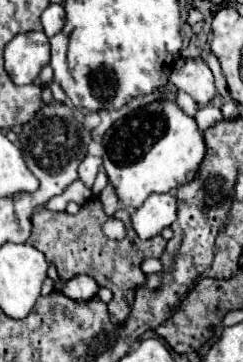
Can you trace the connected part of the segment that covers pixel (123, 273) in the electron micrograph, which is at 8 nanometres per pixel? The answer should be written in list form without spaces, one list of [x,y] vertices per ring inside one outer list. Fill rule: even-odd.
[[[97,197],[89,199],[75,215],[37,209],[33,213],[33,233],[29,237],[29,243],[33,247],[37,247],[47,257],[47,261],[55,263],[61,279],[69,279],[75,273],[89,273],[97,279],[99,285],[109,287],[113,291],[113,301],[109,305],[111,321],[123,323],[131,309],[133,289],[145,281],[145,275],[139,269],[139,261],[143,257],[161,257],[167,241],[161,235],[155,235],[145,241],[139,239],[139,235],[131,227],[129,213],[123,209],[115,211],[115,219],[121,219],[125,223],[127,235],[121,241],[107,239],[101,229],[107,219],[109,219],[109,215],[103,211],[103,205]],[[63,271],[65,271],[65,275],[63,275]]]

